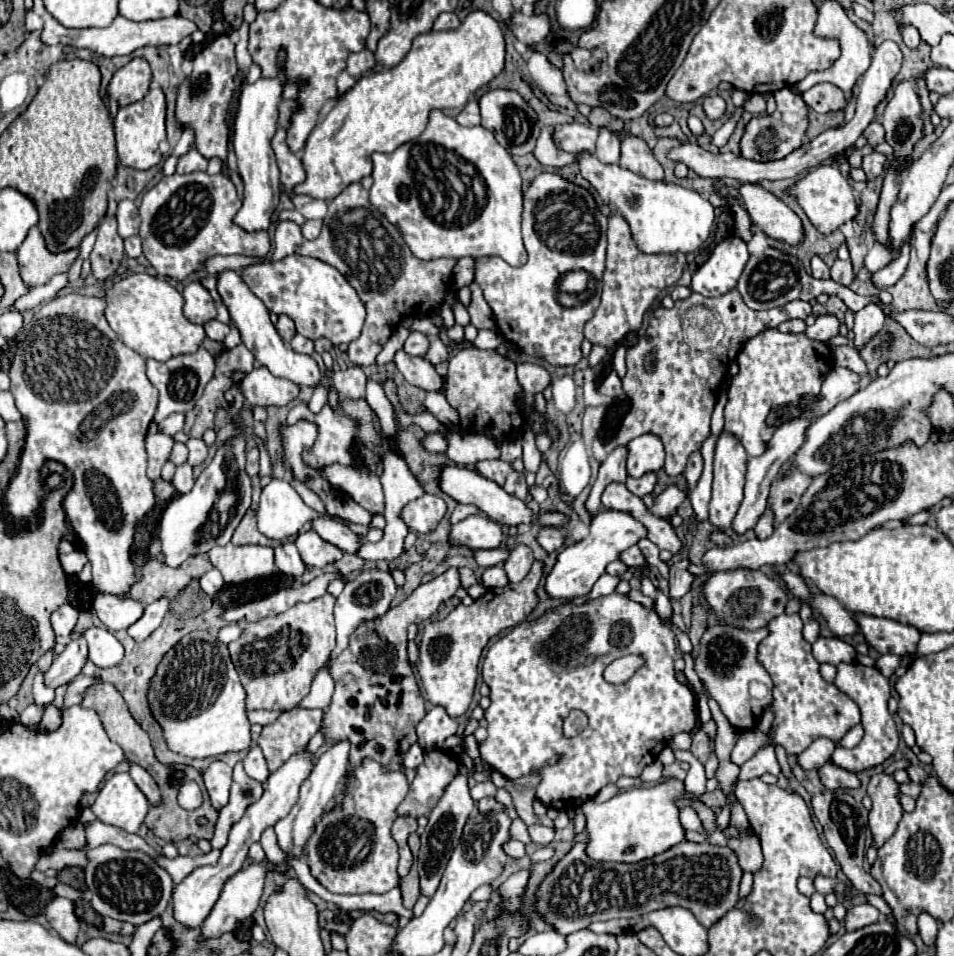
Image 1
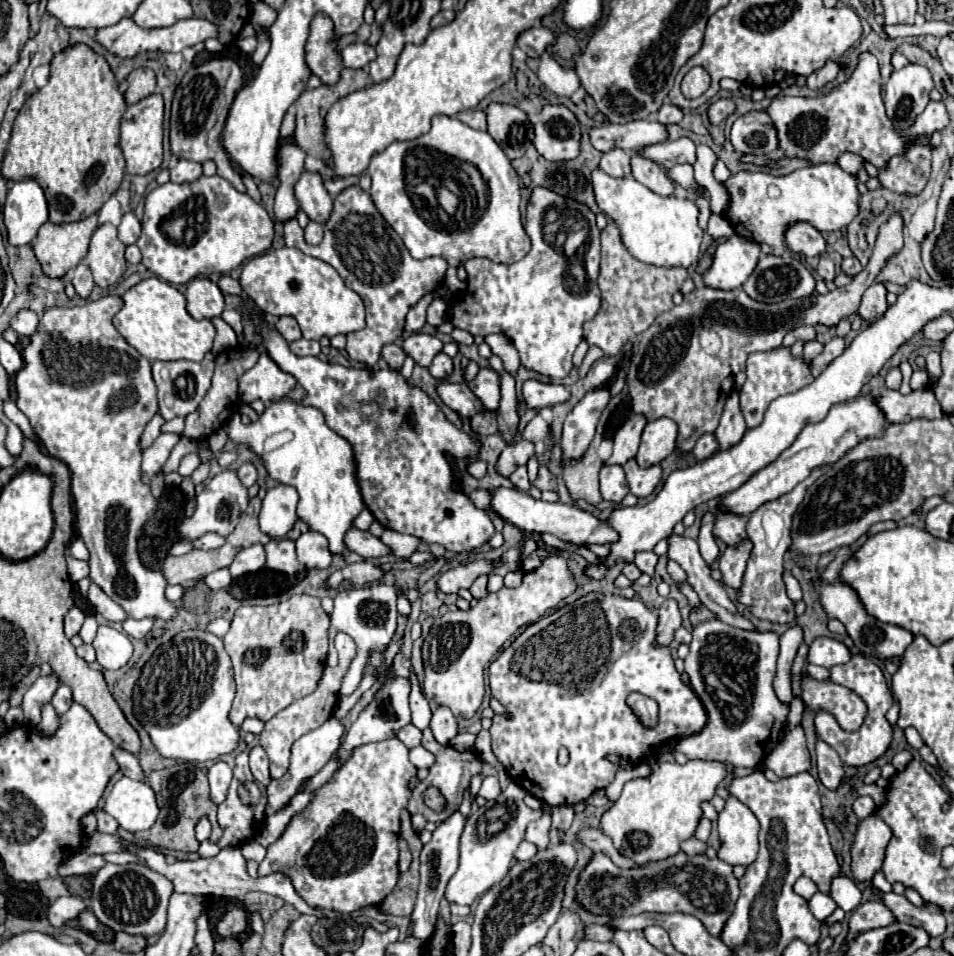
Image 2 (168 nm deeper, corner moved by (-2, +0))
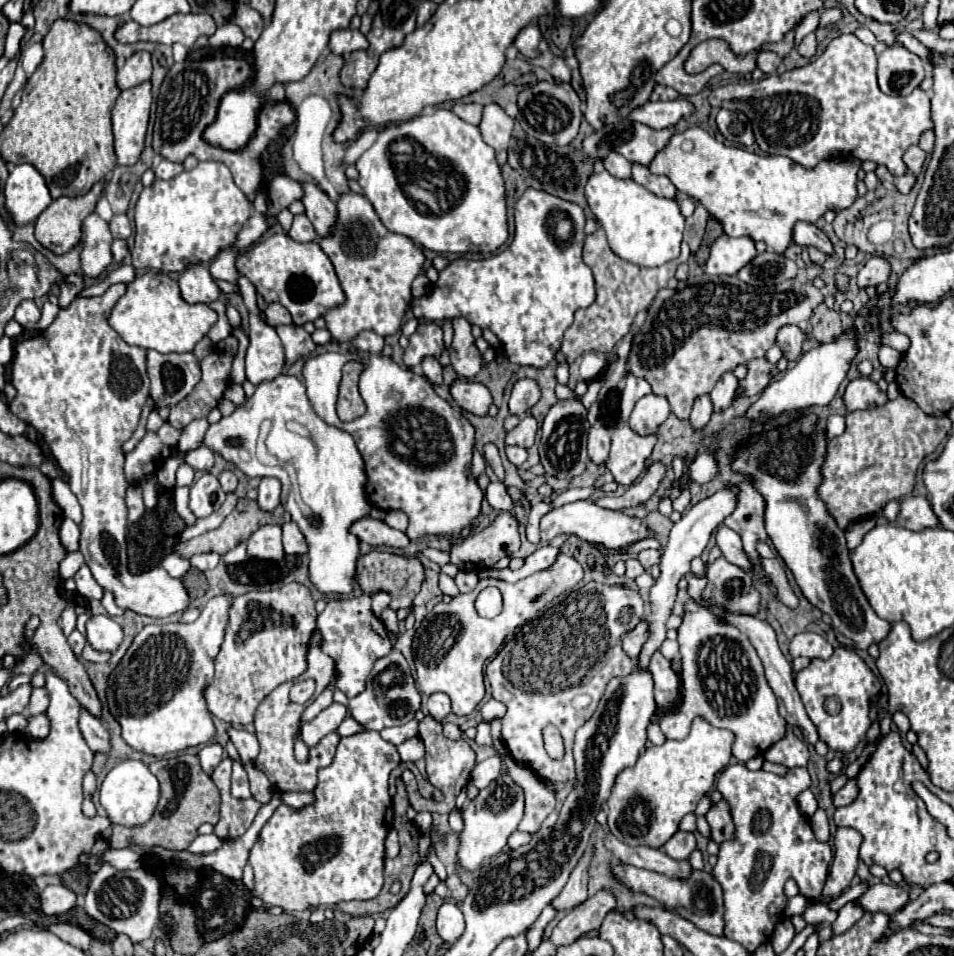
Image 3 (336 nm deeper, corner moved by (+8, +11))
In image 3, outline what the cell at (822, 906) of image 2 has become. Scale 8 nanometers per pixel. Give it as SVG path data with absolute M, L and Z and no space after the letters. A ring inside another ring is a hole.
M802 895L790 897L790 899L788 899L788 903L786 903L786 911L784 911L784 915L786 915L786 917L794 917L794 915L802 915L808 903L810 903L810 901L808 901L806 897L802 897Z

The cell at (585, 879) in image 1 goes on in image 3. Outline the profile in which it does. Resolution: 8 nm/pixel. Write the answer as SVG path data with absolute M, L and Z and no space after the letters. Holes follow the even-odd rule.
M616 865L614 873L632 889L632 891L644 891L652 895L654 899L662 901L666 907L674 909L680 917L692 921L698 929L710 933L710 935L724 935L724 905L722 905L722 889L720 883L714 879L714 875L708 875L706 871L692 871L692 877L688 881L680 879L668 879L660 873L648 873L644 869L636 869L632 865Z

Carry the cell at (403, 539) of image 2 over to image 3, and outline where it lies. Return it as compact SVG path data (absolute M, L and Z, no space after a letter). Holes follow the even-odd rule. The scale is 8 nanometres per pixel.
M390 511L384 521L386 521L390 527L398 529L398 531L406 531L406 527L408 527L408 519L406 519L406 515L404 515L402 511Z

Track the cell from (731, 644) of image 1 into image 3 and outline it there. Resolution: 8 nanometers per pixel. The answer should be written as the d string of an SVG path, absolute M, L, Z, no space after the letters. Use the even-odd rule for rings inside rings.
M688 601L678 629L678 643L682 655L682 695L680 703L660 717L660 729L668 739L684 739L696 715L714 727L734 731L736 741L732 755L740 763L762 755L770 745L782 739L788 723L778 713L778 703L764 677L762 661L744 633L730 623L718 621L706 607Z

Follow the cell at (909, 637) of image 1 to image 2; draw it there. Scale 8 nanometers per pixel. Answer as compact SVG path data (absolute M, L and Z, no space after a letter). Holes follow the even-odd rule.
M816 578L816 584L818 584L818 590L820 590L820 598L822 598L822 606L824 606L826 614L828 614L830 618L838 618L838 620L846 626L850 638L854 640L854 644L856 644L866 656L876 656L876 658L880 658L880 660L886 660L886 658L890 658L890 656L902 654L902 652L912 644L912 640L914 640L912 632L908 632L908 630L904 630L904 628L900 628L900 626L894 626L894 624L878 622L876 618L868 616L866 610L864 610L864 606L860 604L858 596L856 596L854 592L848 592L848 586L846 586L846 584L836 582L836 584L824 584L824 586L822 586L818 578Z

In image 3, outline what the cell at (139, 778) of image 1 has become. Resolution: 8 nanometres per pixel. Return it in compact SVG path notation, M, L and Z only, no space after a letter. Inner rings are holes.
M80 707L78 727L80 727L80 731L82 731L82 737L86 739L86 745L88 745L92 751L108 753L108 749L110 749L108 731L106 731L104 725L100 723L100 719L96 719L94 715L90 715L90 711L86 711L84 707Z

